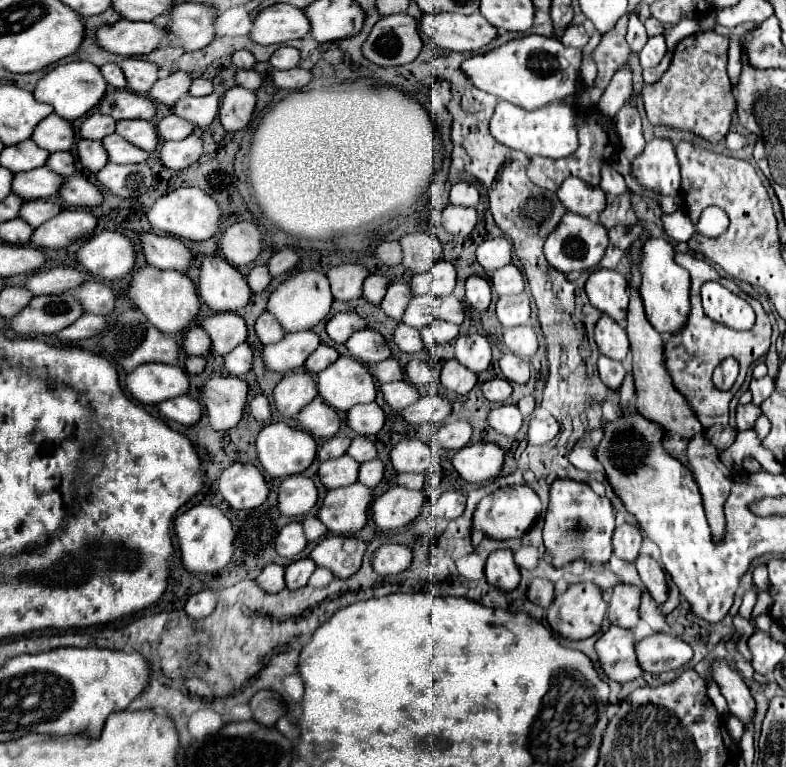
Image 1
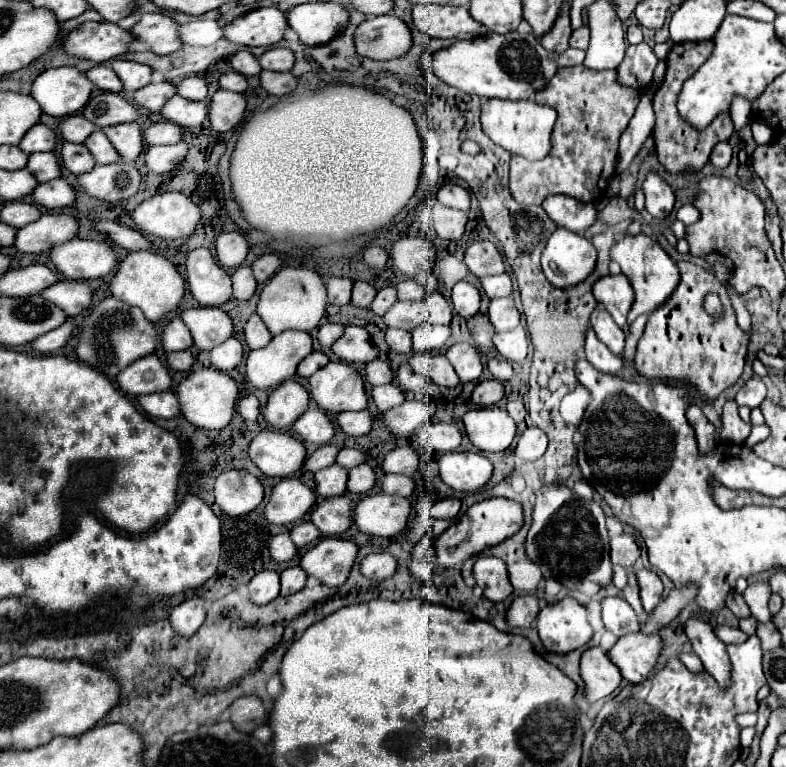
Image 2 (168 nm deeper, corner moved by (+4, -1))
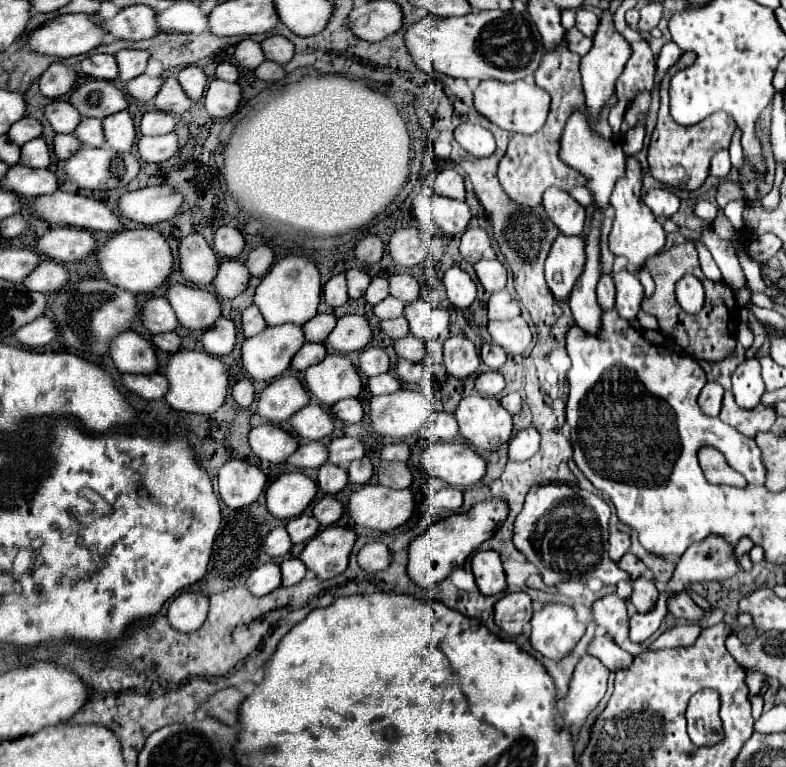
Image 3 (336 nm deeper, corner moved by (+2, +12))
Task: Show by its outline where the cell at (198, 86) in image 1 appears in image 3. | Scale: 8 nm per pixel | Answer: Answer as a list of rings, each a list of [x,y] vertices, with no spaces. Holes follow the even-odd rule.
[[[188,65],[184,69],[180,69],[178,73],[178,81],[182,85],[182,89],[190,95],[190,99],[198,101],[202,95],[204,95],[204,89],[206,89],[206,75],[204,71],[198,67],[198,65]]]

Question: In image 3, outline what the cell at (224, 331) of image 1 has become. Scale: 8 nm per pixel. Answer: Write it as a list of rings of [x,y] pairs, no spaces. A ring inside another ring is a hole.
[[[172,285],[166,295],[182,327],[206,331],[222,317],[222,305],[218,295],[208,293],[204,289],[188,285]]]

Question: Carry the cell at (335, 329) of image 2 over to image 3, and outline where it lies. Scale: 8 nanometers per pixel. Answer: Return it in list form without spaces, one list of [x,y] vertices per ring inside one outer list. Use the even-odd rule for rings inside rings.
[[[332,313],[328,315],[316,315],[308,323],[304,323],[304,335],[306,341],[322,343],[330,335],[330,331],[336,327],[336,317]]]

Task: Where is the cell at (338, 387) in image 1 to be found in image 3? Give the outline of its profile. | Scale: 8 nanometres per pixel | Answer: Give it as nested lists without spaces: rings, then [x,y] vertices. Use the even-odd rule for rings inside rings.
[[[326,355],[324,361],[308,367],[306,385],[322,405],[334,405],[342,399],[358,397],[362,389],[356,367],[342,355]]]

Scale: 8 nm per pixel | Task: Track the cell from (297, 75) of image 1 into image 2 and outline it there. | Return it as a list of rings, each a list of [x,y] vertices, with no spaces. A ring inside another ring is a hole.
[[[262,70],[260,72],[260,86],[274,96],[284,96],[290,94],[296,88],[296,76],[292,76],[290,72],[270,72],[270,70]]]

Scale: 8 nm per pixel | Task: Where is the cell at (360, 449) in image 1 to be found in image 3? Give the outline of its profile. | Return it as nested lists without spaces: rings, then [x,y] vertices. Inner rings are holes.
[[[336,437],[328,443],[328,463],[336,463],[336,465],[350,465],[350,461],[360,459],[364,455],[364,445],[354,439],[354,437]]]

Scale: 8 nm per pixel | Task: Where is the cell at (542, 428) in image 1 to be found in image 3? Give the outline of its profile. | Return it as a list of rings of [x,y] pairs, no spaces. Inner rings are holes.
[[[534,425],[522,429],[516,433],[516,437],[510,441],[510,451],[508,459],[510,461],[524,461],[532,457],[540,449],[540,433],[536,431]]]

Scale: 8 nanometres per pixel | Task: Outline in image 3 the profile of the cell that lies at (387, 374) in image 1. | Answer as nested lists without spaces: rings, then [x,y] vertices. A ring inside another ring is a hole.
[[[368,347],[362,351],[360,355],[360,371],[368,377],[372,375],[380,375],[386,373],[390,367],[390,359],[386,355],[384,349],[376,349],[376,347]]]

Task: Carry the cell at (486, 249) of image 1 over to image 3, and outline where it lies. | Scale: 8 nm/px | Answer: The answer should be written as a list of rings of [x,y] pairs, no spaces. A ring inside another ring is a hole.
[[[466,229],[462,235],[460,253],[470,265],[480,259],[496,259],[496,251],[492,249],[492,241],[484,229]]]

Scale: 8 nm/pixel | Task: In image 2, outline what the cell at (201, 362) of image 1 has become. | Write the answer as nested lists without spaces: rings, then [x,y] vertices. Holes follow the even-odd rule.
[[[182,350],[182,352],[172,352],[168,354],[168,364],[170,368],[174,370],[180,370],[180,372],[188,372],[190,366],[192,366],[192,354],[188,350]]]

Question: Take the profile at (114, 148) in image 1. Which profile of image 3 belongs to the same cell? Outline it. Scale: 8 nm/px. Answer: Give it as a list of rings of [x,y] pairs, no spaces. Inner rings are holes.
[[[88,117],[82,119],[74,133],[84,143],[84,147],[102,147],[102,145],[106,145],[104,127],[102,127],[100,119],[88,119]]]

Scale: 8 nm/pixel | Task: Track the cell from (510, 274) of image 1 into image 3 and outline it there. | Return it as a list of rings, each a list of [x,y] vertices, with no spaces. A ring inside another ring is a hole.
[[[494,259],[494,261],[480,261],[474,265],[478,281],[482,283],[482,287],[492,293],[492,291],[502,291],[506,287],[506,279],[508,279],[508,271],[506,267]]]

